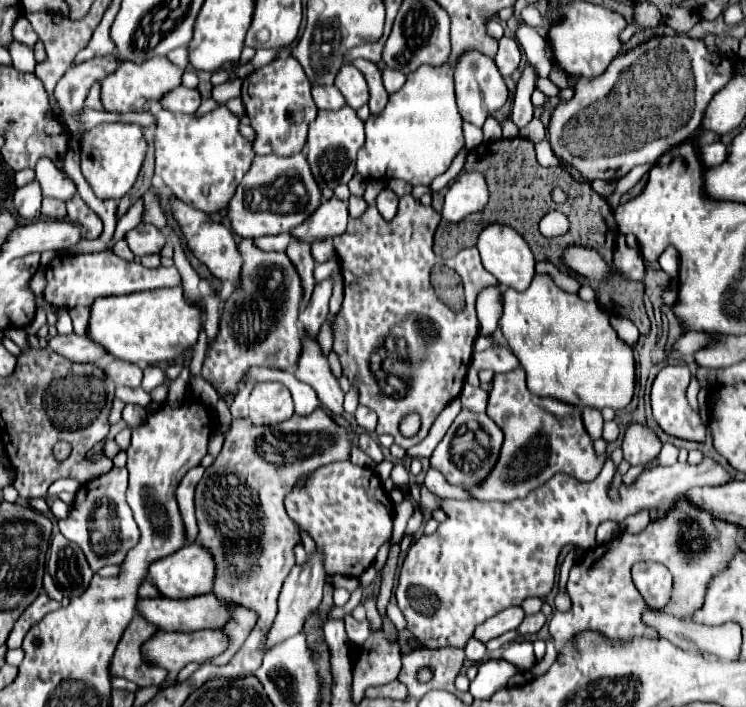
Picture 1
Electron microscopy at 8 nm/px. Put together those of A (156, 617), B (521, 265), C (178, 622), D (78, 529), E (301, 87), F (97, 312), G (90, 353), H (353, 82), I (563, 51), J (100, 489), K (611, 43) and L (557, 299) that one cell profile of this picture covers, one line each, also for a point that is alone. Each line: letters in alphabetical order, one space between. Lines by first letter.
A C
B
D J
E
F
G
H
I K
L

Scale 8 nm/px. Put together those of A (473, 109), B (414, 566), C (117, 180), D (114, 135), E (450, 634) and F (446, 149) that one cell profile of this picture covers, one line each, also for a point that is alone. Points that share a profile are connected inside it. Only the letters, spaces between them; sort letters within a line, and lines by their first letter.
A
B E
C D
F

